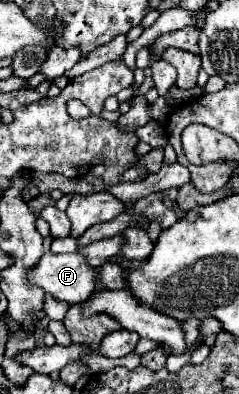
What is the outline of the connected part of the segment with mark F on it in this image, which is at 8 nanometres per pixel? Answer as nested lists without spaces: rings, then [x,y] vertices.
[[[46,252],[40,262],[28,270],[32,286],[42,288],[64,304],[86,302],[96,284],[96,272],[88,266],[80,252],[52,254]]]

